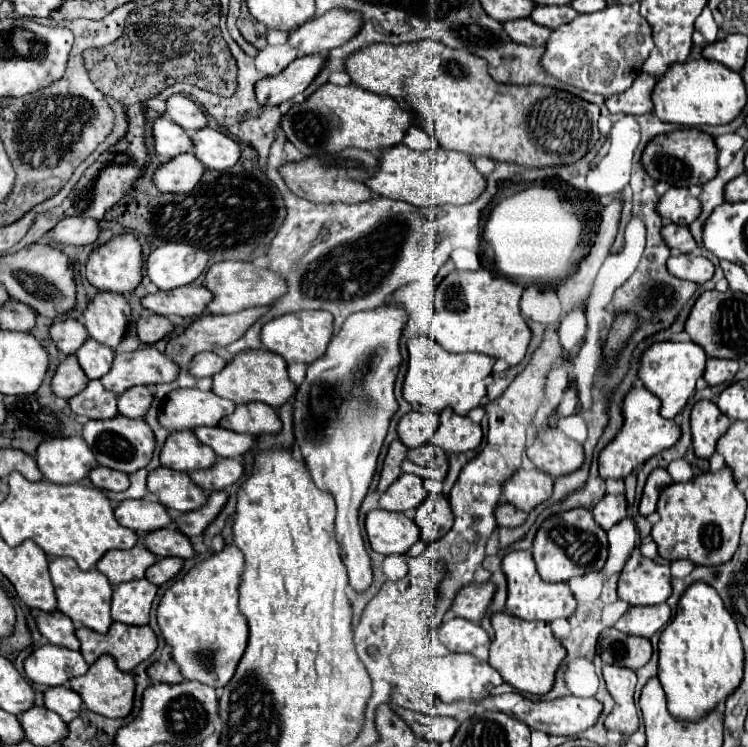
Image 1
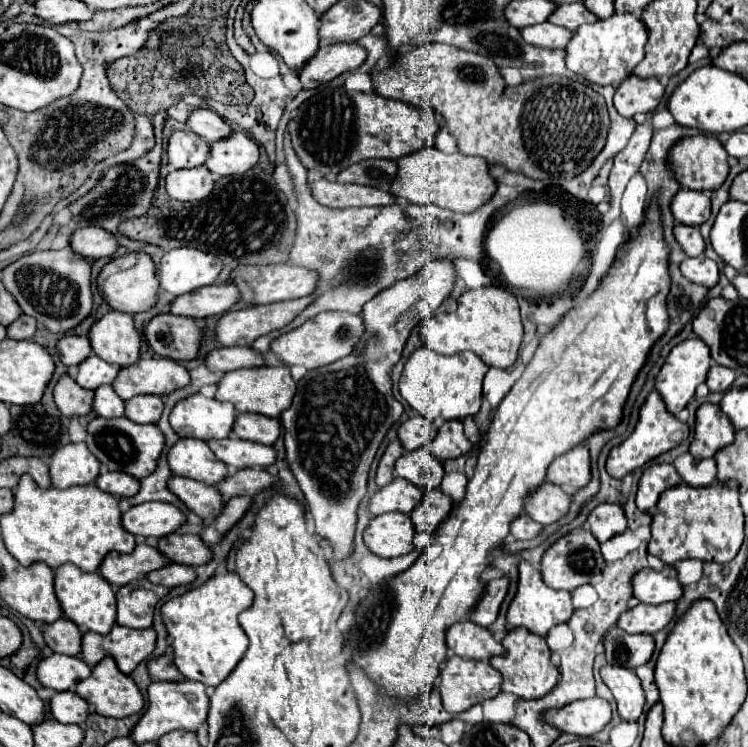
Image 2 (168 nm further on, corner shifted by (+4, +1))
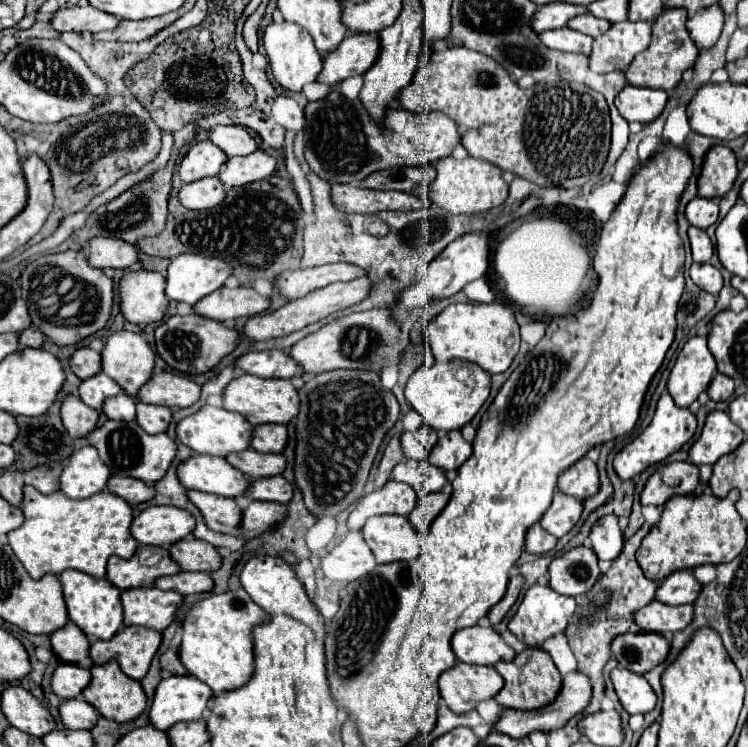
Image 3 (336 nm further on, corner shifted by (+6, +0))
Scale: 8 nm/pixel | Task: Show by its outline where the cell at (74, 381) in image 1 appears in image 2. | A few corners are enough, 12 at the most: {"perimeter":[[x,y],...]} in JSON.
{"perimeter":[[68,374],[54,388],[54,402],[66,418],[92,412],[94,392]]}

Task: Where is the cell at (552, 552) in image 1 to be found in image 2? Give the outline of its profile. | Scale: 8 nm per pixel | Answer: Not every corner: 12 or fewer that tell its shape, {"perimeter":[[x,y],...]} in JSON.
{"perimeter":[[584,528],[542,558],[554,590],[576,590],[602,572],[600,544]]}

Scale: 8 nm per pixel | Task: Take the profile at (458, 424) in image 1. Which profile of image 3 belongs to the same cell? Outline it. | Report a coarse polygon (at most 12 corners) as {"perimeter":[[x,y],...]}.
{"perimeter":[[458,429],[448,431],[430,453],[430,463],[448,471],[472,455]]}

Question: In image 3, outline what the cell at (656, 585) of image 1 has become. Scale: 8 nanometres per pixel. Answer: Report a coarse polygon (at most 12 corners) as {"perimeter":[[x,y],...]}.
{"perimeter":[[674,571],[656,589],[666,605],[694,603],[700,583],[692,571]]}

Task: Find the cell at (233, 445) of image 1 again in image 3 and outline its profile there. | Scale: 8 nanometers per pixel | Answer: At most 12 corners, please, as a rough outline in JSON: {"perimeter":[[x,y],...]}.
{"perimeter":[[254,449],[228,455],[226,461],[246,477],[272,477],[284,471],[284,455]]}

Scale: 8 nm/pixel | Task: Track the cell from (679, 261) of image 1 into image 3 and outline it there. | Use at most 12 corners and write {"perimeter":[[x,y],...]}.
{"perimeter":[[692,263],[690,277],[700,289],[718,295],[722,273],[710,263]]}

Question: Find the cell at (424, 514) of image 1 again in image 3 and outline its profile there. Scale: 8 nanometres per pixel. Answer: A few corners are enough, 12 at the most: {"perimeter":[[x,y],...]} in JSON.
{"perimeter":[[428,493],[408,517],[418,533],[428,533],[450,493]]}

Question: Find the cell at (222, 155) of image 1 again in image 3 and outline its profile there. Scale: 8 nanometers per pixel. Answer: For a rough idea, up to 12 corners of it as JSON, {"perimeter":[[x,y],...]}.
{"perimeter":[[254,155],[230,157],[218,179],[226,189],[270,177],[274,157]]}

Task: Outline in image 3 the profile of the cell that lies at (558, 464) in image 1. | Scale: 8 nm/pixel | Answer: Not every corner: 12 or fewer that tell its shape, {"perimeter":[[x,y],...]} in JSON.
{"perimeter":[[578,459],[560,473],[558,489],[586,499],[600,489],[596,463]]}

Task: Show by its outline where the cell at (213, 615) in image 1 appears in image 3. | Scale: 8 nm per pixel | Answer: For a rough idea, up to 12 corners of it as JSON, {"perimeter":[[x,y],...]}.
{"perimeter":[[244,589],[182,617],[180,661],[214,693],[254,669],[266,613]]}

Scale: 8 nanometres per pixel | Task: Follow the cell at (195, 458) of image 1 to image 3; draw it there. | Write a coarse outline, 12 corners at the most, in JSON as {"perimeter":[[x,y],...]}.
{"perimeter":[[212,455],[178,465],[186,489],[244,495],[250,479]]}

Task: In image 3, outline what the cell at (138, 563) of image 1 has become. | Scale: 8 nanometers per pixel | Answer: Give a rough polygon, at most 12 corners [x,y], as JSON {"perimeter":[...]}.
{"perimeter":[[160,549],[156,565],[110,557],[106,577],[122,591],[150,587],[180,567]]}

